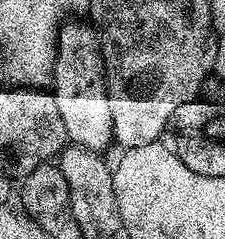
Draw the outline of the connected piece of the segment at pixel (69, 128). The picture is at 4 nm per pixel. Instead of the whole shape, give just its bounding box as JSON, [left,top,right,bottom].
[52,21,114,153]

